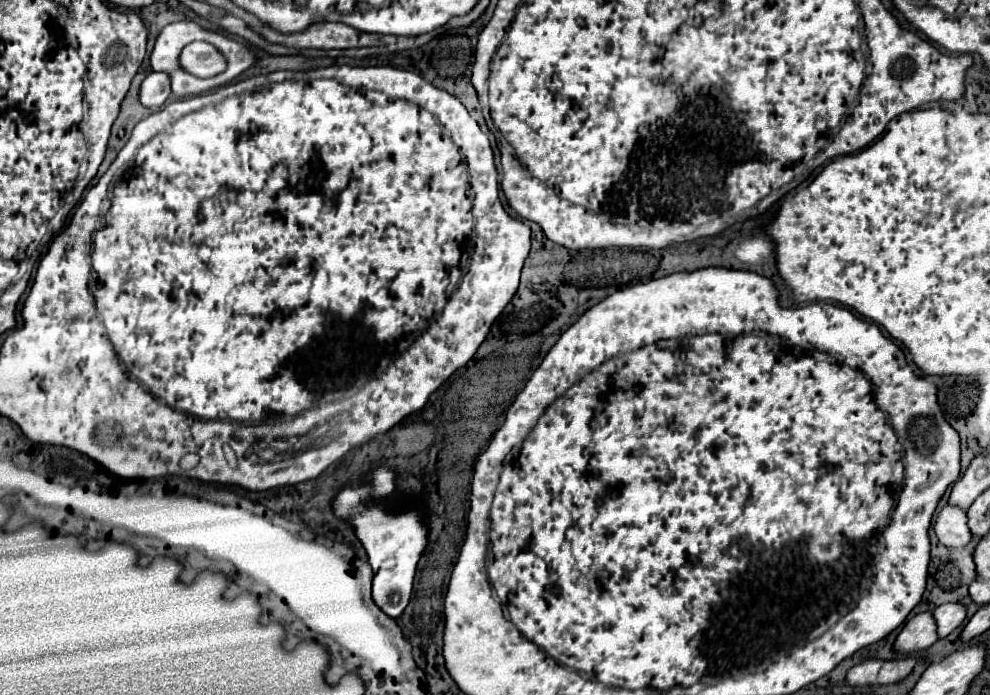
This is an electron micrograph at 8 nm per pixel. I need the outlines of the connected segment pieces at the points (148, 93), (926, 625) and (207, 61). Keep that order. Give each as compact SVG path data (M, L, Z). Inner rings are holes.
M149 73L141 85L141 103L149 109L161 107L171 95L171 81L165 73Z
M925 611L911 617L905 623L905 627L901 629L895 641L895 649L901 653L909 653L909 651L915 653L931 647L935 641L937 641L937 623L933 619L933 613Z
M195 41L187 45L181 53L181 65L191 75L199 75L203 79L215 77L225 71L227 61L219 49L209 43Z

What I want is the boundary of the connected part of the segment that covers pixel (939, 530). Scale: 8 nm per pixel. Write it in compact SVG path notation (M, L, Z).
M947 503L937 515L935 533L945 547L965 547L971 541L971 531L967 527L967 511Z

